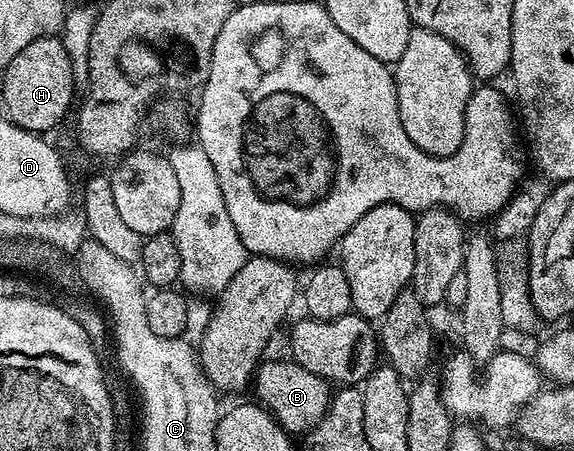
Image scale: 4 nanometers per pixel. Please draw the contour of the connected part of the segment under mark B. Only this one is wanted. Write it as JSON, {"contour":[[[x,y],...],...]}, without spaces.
{"contour":[[[294,359],[287,361],[264,360],[255,371],[253,390],[263,408],[270,411],[285,432],[292,435],[306,435],[321,423],[327,414],[333,396],[332,386],[321,375],[313,375],[313,371],[305,371]]]}

